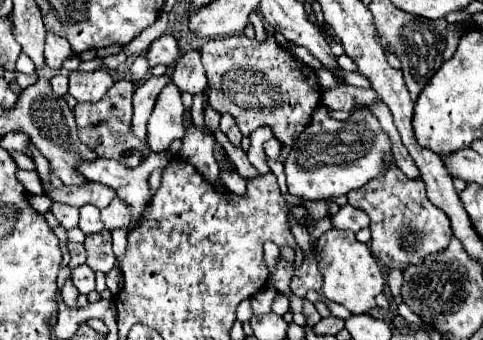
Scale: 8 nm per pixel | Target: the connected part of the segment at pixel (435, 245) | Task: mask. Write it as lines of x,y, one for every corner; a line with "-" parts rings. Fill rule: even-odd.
395,163
367,185
347,193
347,199
353,207
369,215
369,229
373,235
371,251
387,267
405,269
407,265
419,265
429,253
443,251
453,235
449,217
427,199
423,181
405,177

